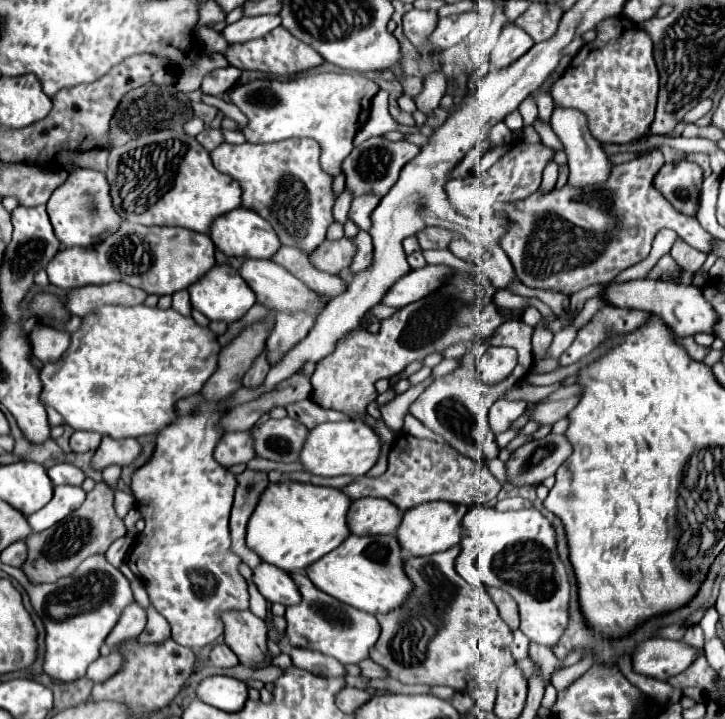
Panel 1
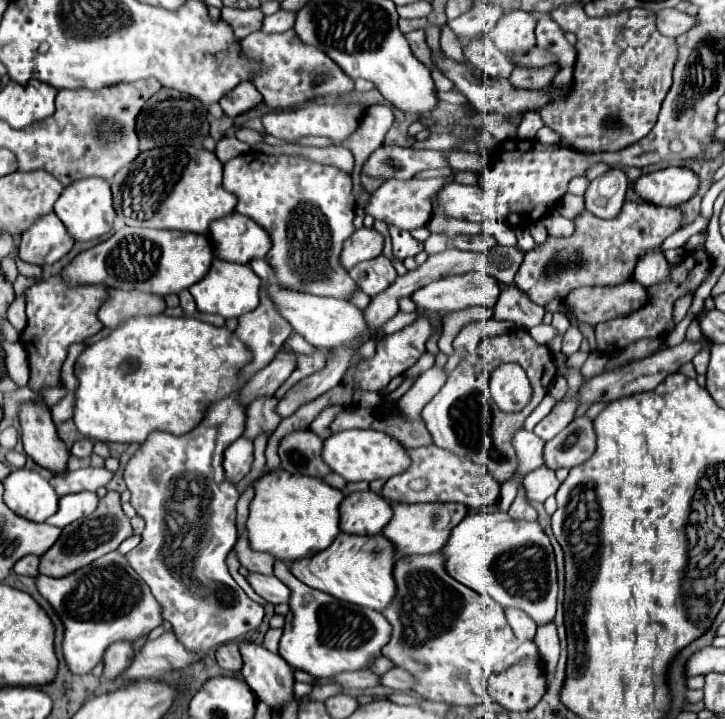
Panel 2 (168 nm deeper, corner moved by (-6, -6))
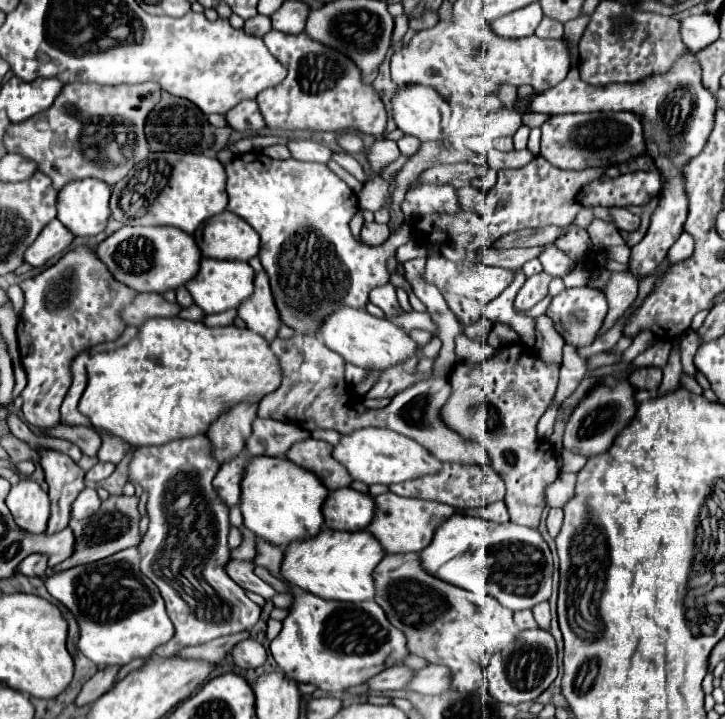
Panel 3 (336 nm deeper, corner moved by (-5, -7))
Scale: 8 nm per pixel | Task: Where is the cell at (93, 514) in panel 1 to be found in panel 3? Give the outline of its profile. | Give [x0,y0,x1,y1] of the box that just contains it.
[54,495,142,571]

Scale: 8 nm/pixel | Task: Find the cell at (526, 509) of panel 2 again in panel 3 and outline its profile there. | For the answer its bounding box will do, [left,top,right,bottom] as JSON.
[442,345,558,529]

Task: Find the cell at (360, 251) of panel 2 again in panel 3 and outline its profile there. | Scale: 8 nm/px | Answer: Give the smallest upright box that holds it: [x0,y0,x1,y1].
[362,221,390,247]

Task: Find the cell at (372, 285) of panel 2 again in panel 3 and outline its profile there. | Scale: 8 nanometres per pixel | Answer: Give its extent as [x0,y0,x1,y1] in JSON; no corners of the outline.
[370,285,402,319]

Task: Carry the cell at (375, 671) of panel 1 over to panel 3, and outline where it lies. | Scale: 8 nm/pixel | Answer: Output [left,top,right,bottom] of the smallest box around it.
[408,665,450,695]

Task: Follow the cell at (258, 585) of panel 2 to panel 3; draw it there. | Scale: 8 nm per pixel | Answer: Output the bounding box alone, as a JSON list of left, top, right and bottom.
[226,559,276,599]

